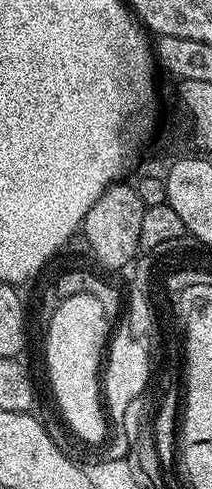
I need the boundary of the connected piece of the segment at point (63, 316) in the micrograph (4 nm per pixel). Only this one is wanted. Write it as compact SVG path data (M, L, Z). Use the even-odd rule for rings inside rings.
M83 293L79 295L70 295L57 304L54 316L50 319L50 328L46 331L46 367L48 377L56 390L60 393L62 399L62 408L64 414L70 415L70 423L76 425L79 433L86 434L86 443L96 445L106 435L106 423L108 424L108 415L104 410L103 396L100 394L100 348L102 338L108 333L106 321L108 314L104 311L104 306L98 300L94 293Z

